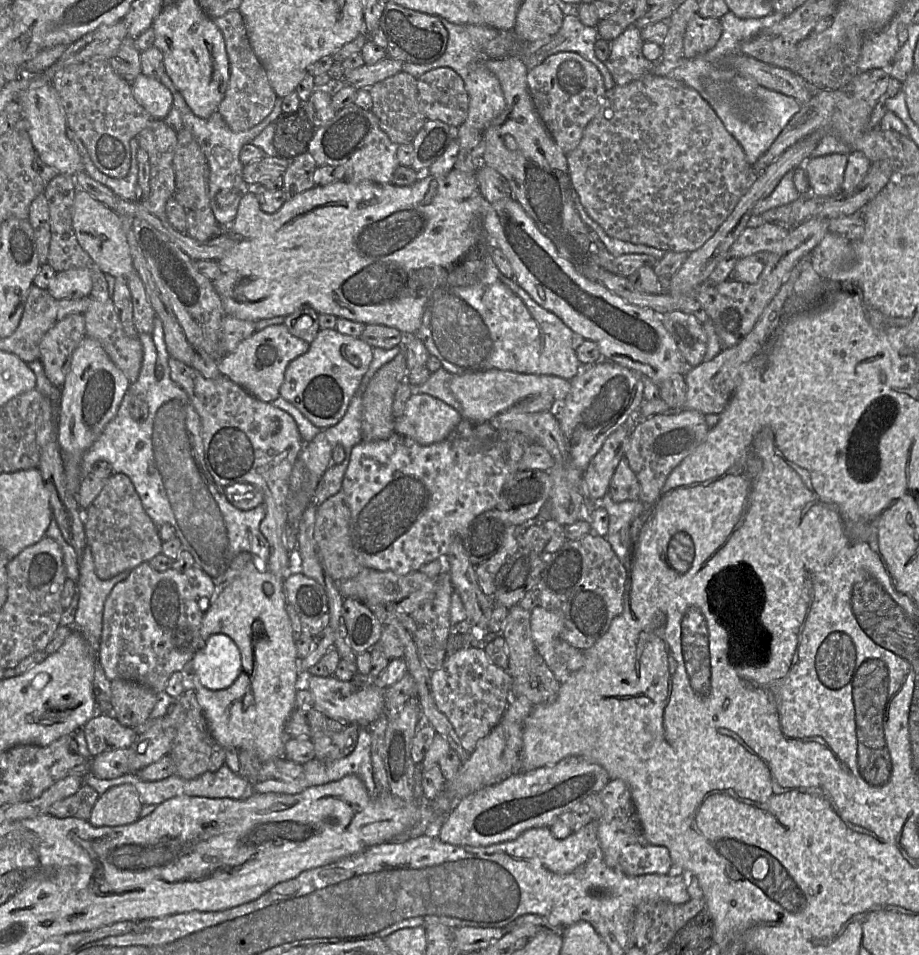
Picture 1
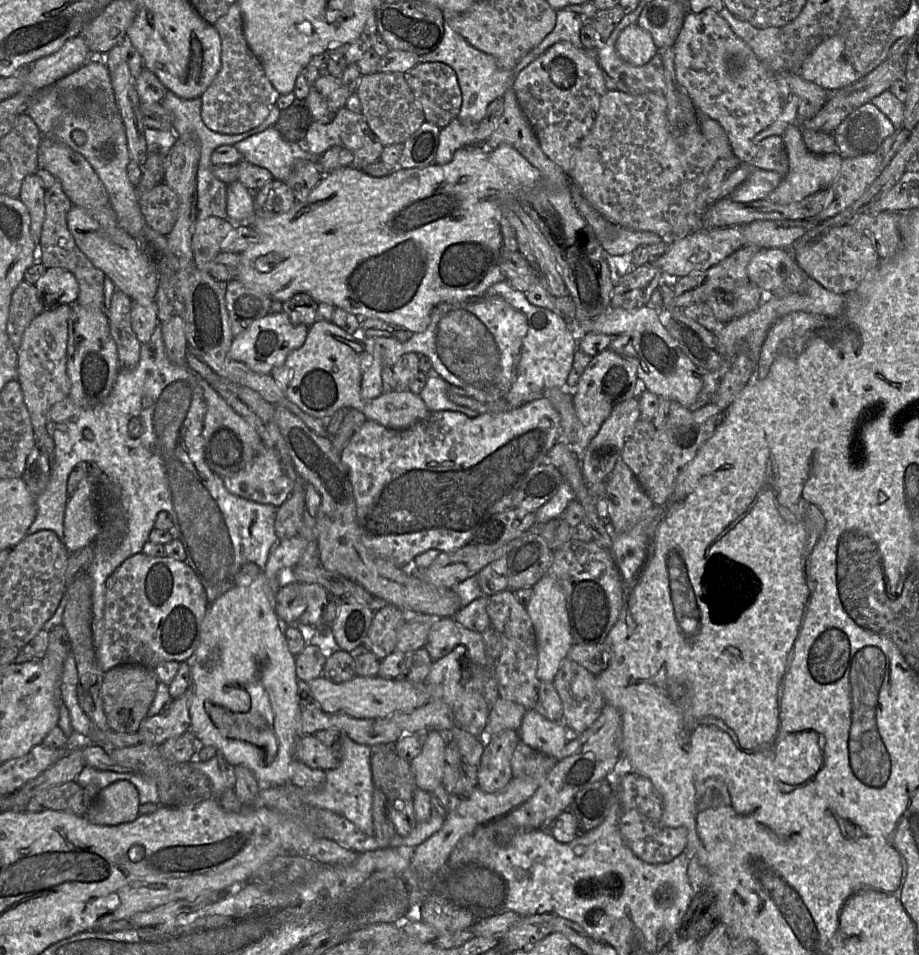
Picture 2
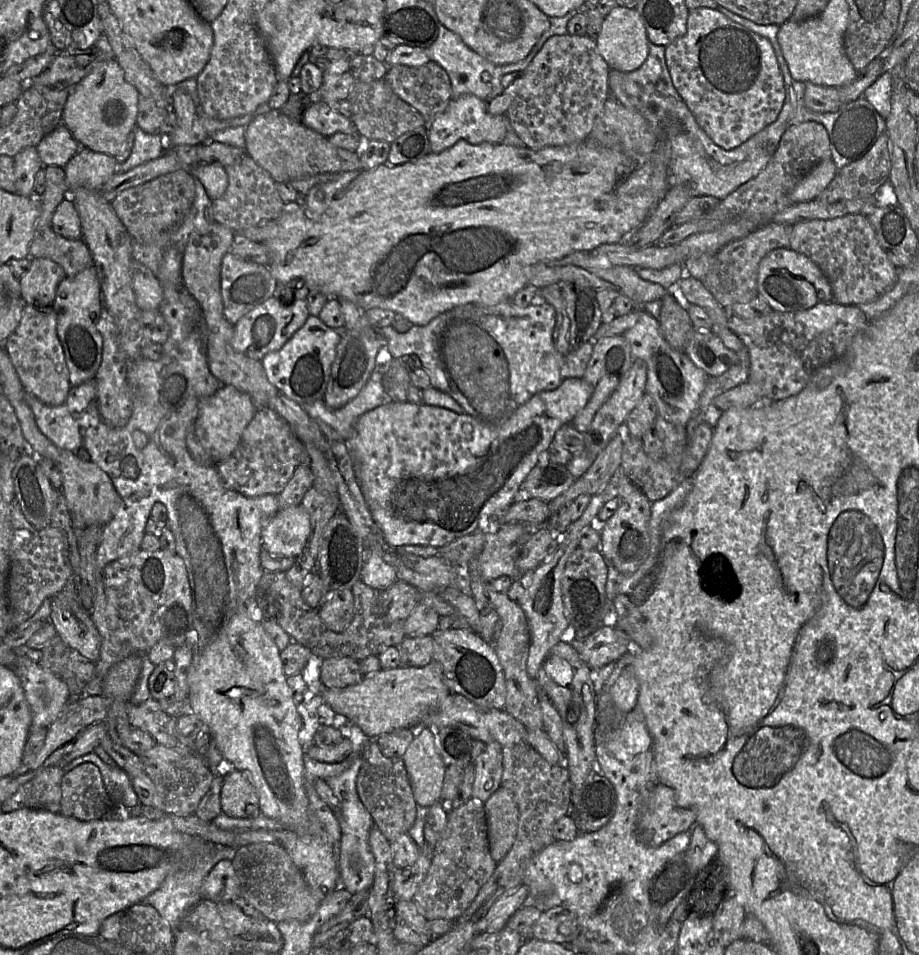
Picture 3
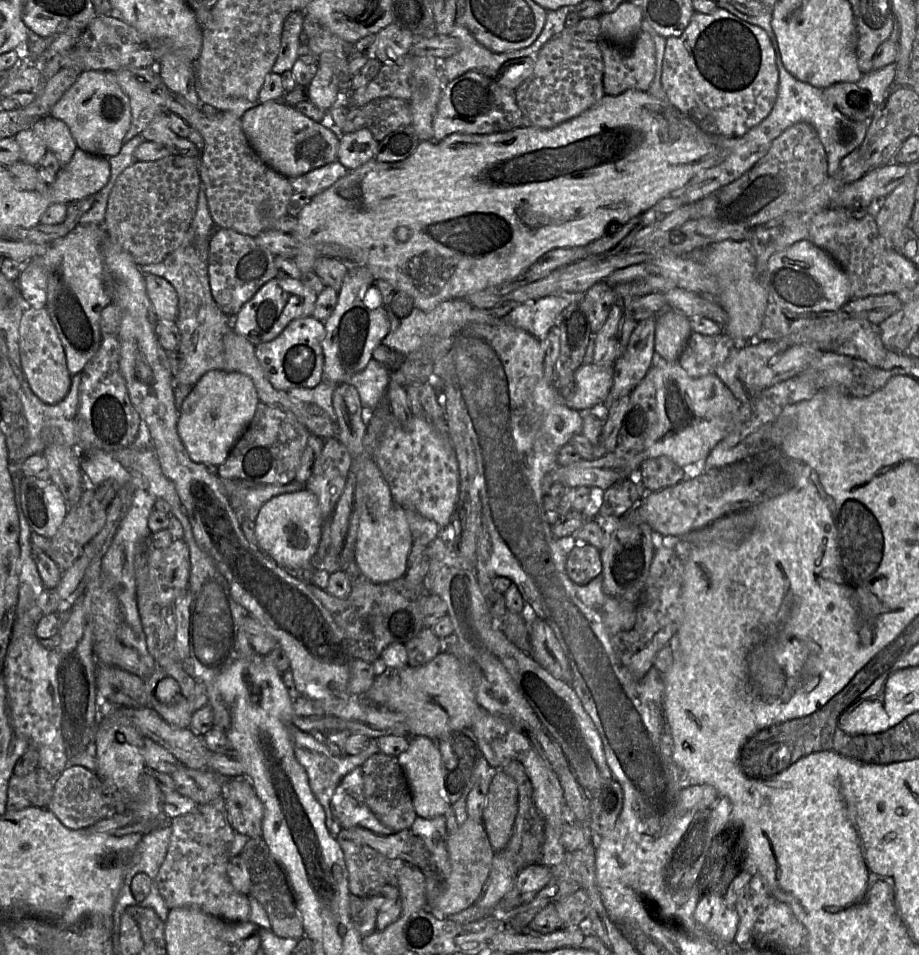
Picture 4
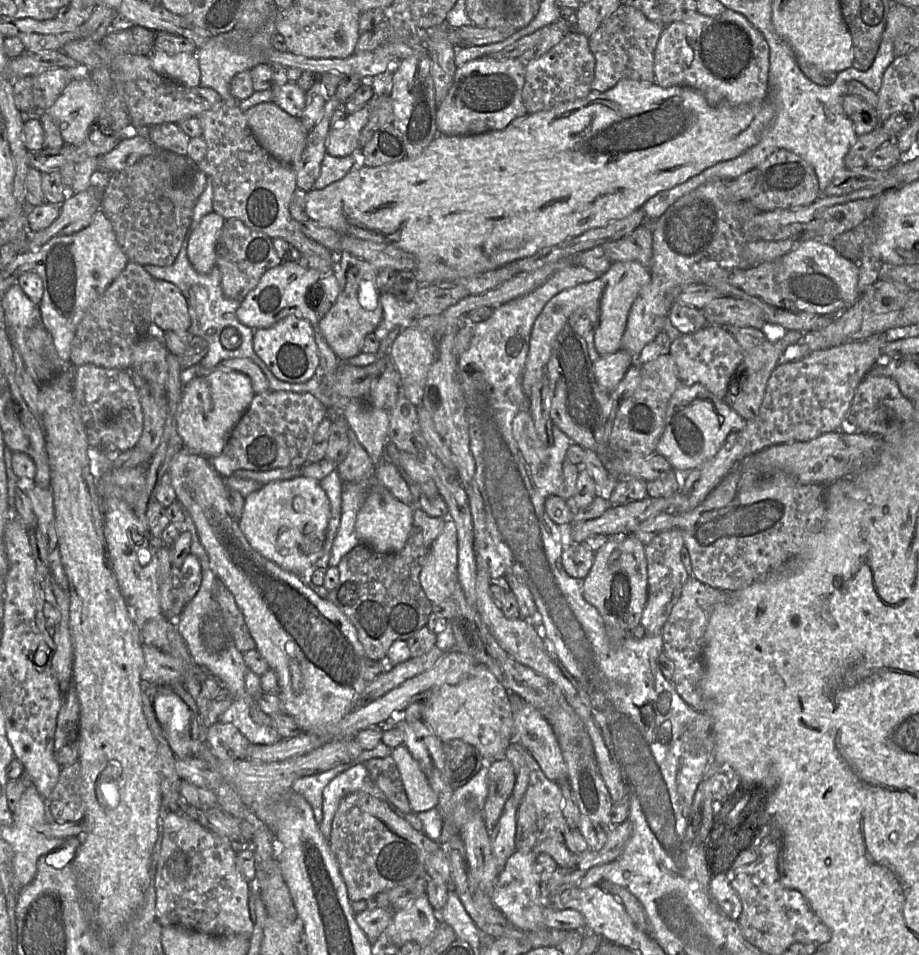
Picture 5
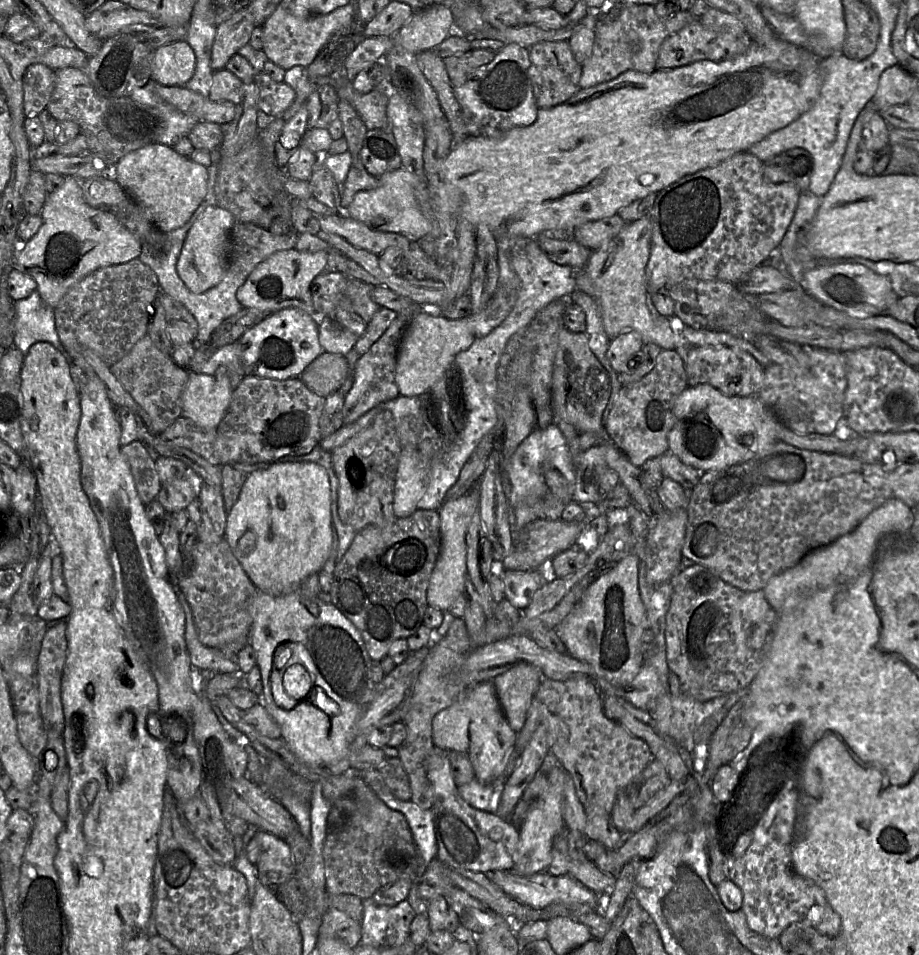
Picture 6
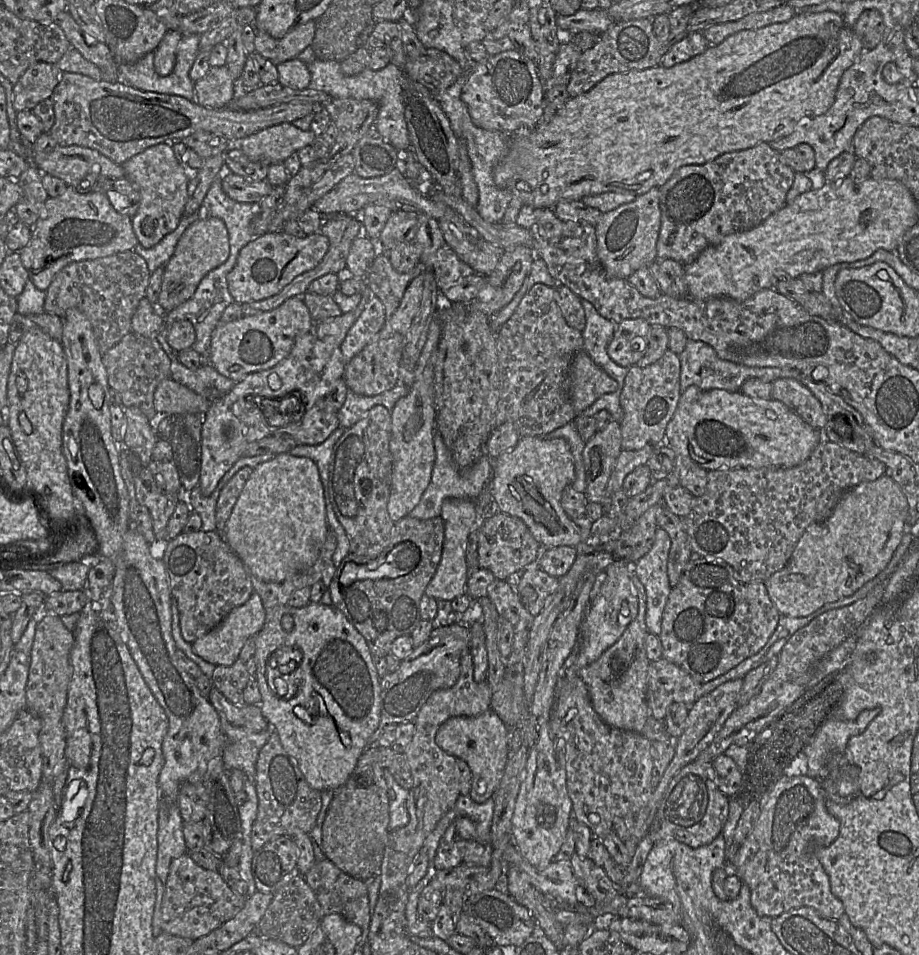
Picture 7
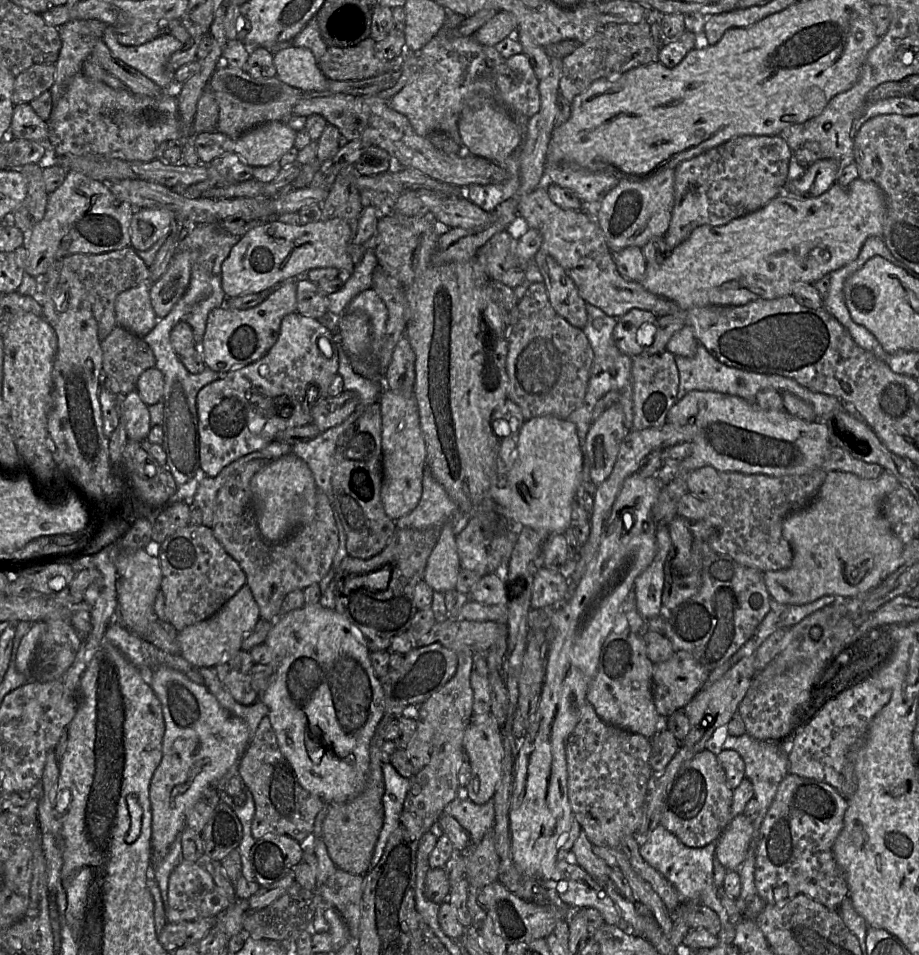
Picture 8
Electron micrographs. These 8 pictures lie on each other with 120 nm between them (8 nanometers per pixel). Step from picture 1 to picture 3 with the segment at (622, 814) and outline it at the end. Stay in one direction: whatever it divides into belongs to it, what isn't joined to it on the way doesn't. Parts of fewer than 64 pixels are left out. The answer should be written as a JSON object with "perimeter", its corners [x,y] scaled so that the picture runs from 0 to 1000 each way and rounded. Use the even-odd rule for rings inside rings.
{"perimeter":[[[714,819],[697,842],[692,873],[701,885],[715,887],[756,863],[755,849],[738,845],[734,828]]]}

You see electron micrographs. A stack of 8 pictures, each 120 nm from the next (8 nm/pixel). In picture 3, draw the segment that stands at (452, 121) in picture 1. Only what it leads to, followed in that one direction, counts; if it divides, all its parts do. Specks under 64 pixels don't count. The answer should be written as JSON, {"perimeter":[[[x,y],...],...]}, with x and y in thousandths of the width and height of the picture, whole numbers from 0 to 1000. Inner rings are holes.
{"perimeter":[[[467,64],[456,69],[424,69],[417,82],[432,101],[459,119],[464,129],[469,129],[493,104],[490,82],[473,64]]]}

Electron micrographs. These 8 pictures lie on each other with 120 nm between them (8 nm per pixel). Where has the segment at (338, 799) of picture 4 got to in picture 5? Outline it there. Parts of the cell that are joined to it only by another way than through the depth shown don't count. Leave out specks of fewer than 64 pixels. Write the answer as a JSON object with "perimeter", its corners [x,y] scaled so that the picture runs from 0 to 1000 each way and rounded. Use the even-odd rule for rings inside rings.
{"perimeter":[[[388,800],[373,807],[351,828],[351,857],[347,867],[354,877],[359,875],[361,859],[371,837],[385,829],[397,829],[420,838],[406,819],[397,800]]]}

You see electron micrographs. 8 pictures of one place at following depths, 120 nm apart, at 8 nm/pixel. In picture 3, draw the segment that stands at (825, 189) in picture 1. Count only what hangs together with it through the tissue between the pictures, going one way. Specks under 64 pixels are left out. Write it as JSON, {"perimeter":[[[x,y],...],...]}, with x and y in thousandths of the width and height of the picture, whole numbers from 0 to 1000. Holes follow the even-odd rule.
{"perimeter":[[[904,165],[891,171],[862,198],[860,202],[861,212],[867,214],[889,207],[906,188],[911,179]]]}

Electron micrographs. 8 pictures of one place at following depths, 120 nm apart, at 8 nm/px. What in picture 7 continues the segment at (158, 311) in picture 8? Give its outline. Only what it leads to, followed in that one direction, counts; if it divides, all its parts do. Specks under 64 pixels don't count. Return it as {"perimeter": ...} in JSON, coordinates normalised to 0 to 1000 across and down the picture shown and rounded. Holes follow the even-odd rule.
{"perimeter":[[[217,228],[197,247],[185,272],[178,280],[175,305],[171,315],[172,324],[183,328],[205,314],[212,307],[218,294],[249,269],[248,241],[239,228]]]}

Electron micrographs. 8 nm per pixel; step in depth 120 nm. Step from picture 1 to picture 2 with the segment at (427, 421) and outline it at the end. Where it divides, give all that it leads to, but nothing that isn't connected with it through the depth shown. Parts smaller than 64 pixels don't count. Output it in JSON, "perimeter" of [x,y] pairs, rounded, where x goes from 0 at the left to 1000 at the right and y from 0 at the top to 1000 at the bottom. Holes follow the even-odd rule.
{"perimeter":[[[445,408],[417,412],[406,419],[396,420],[391,430],[399,439],[432,450],[450,445],[468,432],[457,414]]]}

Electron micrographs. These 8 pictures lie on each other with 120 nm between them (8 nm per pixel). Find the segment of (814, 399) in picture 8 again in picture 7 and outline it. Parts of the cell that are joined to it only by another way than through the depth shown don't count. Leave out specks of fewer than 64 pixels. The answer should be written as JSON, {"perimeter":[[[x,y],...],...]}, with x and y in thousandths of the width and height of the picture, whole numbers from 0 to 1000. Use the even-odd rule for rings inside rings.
{"perimeter":[[[749,355],[745,365],[739,371],[740,377],[740,414],[750,405],[758,404],[764,408],[788,407],[793,410],[802,410],[807,402],[817,396],[838,400],[850,396],[863,396],[873,400],[871,388],[864,385],[849,384],[815,384],[807,381],[798,380],[781,374],[778,366],[764,357]]]}

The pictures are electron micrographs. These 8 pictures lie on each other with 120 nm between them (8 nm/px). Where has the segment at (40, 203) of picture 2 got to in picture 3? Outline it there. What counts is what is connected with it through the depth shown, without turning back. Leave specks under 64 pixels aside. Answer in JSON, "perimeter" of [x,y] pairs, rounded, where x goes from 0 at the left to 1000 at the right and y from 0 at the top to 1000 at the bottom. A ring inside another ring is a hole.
{"perimeter":[[[40,154],[26,155],[16,162],[15,169],[18,202],[27,206],[38,206],[39,184],[48,177]]]}

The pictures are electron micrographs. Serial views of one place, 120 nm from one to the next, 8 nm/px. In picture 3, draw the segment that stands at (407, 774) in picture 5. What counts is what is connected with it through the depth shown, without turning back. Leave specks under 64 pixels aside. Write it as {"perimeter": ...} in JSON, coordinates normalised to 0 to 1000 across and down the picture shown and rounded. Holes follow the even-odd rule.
{"perimeter":[[[466,760],[456,761],[437,797],[454,843],[467,845],[479,839],[484,804],[476,783],[474,764]]]}

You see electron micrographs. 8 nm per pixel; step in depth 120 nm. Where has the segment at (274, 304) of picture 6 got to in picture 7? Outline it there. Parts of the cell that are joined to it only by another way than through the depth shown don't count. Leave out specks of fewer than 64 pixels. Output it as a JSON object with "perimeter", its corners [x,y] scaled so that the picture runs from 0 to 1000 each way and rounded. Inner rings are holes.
{"perimeter":[[[308,241],[287,244],[261,262],[254,282],[247,288],[248,304],[255,315],[261,318],[295,311],[326,287],[343,281],[357,262],[358,251],[347,243],[330,249]]]}

